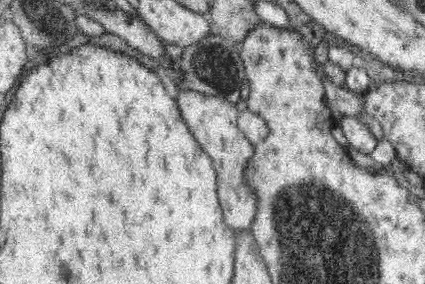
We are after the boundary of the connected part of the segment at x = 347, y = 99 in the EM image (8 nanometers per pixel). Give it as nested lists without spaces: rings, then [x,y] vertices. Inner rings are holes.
[[[319,67],[319,75],[324,82],[325,101],[334,118],[342,116],[356,116],[364,112],[364,100],[362,94],[347,90],[346,87],[336,86]]]

